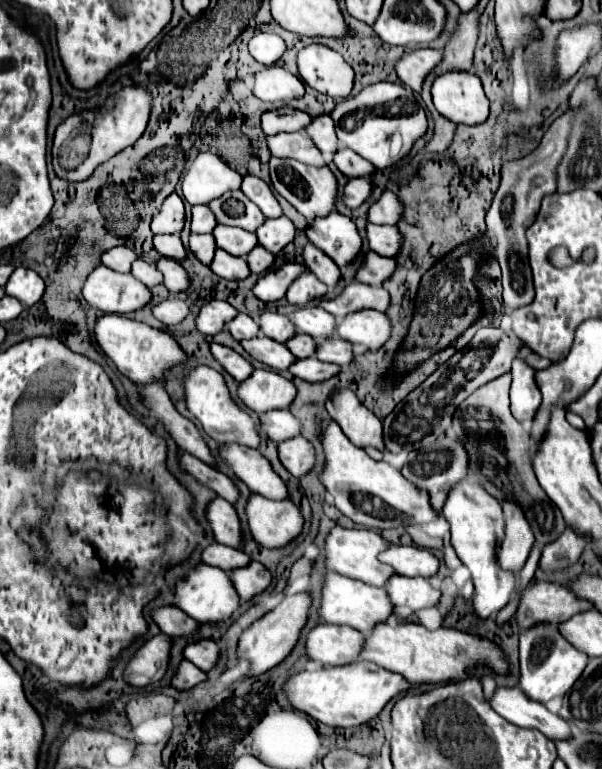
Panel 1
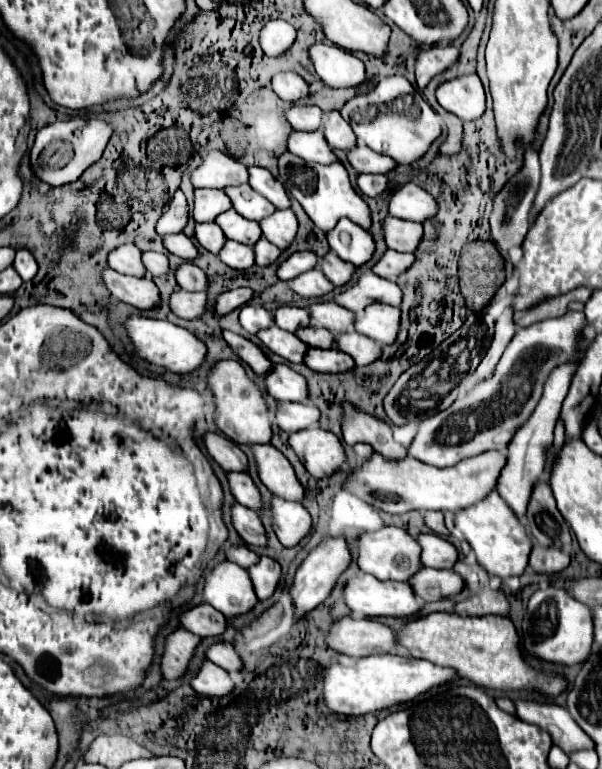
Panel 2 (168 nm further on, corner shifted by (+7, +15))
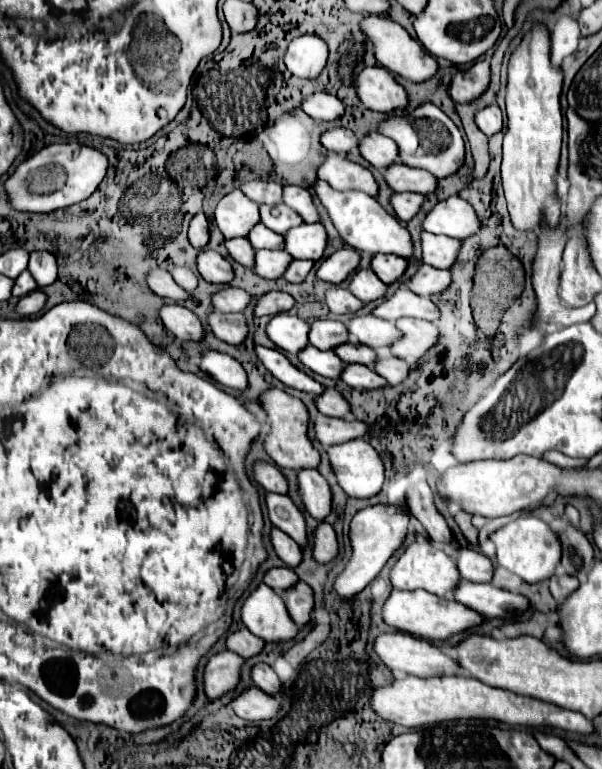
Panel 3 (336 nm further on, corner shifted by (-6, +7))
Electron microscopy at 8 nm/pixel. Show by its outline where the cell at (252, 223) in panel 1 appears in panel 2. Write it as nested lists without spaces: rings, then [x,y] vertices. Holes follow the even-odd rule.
[[[250,185],[228,187],[228,189],[224,189],[224,193],[232,199],[234,209],[246,219],[262,221],[264,217],[268,217],[276,211],[276,207],[266,197],[262,197],[258,191],[254,191]]]

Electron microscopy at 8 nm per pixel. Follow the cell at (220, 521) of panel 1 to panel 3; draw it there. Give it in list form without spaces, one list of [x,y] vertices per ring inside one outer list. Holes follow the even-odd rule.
[[[273,527],[271,533],[269,533],[269,539],[271,539],[271,545],[273,545],[277,557],[279,557],[287,567],[293,569],[293,567],[299,565],[299,561],[301,561],[301,549],[299,549],[299,545],[297,545],[287,533],[283,533],[283,531],[279,531],[277,527]]]

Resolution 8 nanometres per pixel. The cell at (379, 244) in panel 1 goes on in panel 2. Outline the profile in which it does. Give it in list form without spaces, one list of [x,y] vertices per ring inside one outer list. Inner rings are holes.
[[[386,217],[382,223],[386,245],[400,253],[414,253],[422,241],[422,225],[398,217]]]

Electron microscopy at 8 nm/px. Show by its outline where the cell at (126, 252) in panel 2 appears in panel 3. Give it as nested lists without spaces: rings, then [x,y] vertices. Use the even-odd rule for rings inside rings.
[[[151,269],[151,271],[147,273],[145,281],[147,281],[147,285],[149,285],[149,289],[151,289],[153,293],[157,293],[157,295],[161,295],[161,297],[165,297],[165,299],[183,301],[183,299],[189,299],[189,297],[191,297],[185,289],[181,289],[181,287],[173,281],[173,277],[171,277],[171,273],[169,273],[167,269]]]

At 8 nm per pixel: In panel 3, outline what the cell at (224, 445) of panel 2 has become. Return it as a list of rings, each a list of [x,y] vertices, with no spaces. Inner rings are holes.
[[[255,461],[253,463],[253,477],[255,481],[265,489],[265,491],[273,491],[273,493],[287,493],[287,481],[285,477],[279,473],[279,469],[271,463],[265,461]]]

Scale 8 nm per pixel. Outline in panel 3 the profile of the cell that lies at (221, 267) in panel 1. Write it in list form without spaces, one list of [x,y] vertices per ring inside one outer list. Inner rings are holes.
[[[255,251],[253,273],[263,279],[279,279],[291,261],[293,257],[287,251]]]

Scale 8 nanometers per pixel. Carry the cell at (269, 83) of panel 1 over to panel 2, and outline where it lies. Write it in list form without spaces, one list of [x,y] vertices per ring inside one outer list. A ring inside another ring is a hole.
[[[278,73],[272,79],[274,93],[288,103],[298,103],[300,99],[308,97],[308,83],[298,73]]]

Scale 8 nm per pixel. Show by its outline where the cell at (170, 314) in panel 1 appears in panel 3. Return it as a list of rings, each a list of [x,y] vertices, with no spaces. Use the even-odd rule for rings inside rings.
[[[211,311],[207,317],[207,323],[209,323],[213,335],[225,343],[241,343],[249,331],[243,313]]]

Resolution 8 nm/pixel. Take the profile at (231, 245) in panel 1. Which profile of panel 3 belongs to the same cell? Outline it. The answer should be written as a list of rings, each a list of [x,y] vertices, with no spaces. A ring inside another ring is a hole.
[[[257,223],[257,225],[249,231],[247,239],[251,241],[251,245],[253,245],[255,249],[283,249],[283,235],[273,233],[271,229],[267,229],[267,227],[261,225],[261,223]]]

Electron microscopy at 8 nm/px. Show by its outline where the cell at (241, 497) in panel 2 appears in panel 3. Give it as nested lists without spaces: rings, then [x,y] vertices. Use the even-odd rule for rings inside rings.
[[[267,493],[265,503],[271,523],[293,537],[299,545],[305,545],[305,519],[303,513],[293,505],[293,501],[287,495]]]

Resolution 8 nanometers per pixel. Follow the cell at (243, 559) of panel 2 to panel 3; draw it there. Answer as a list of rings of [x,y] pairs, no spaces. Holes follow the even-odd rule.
[[[273,567],[269,571],[265,571],[263,575],[263,583],[269,585],[271,589],[275,589],[277,593],[281,593],[283,589],[291,587],[299,577],[295,575],[293,569],[287,569],[287,567]]]

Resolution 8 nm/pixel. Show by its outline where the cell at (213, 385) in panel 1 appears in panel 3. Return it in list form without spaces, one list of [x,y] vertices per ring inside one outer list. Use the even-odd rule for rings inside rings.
[[[267,389],[259,395],[259,405],[267,415],[267,437],[265,437],[265,451],[267,455],[279,465],[289,469],[315,469],[319,465],[319,453],[311,445],[307,437],[307,409],[305,405],[287,395],[281,389]]]

